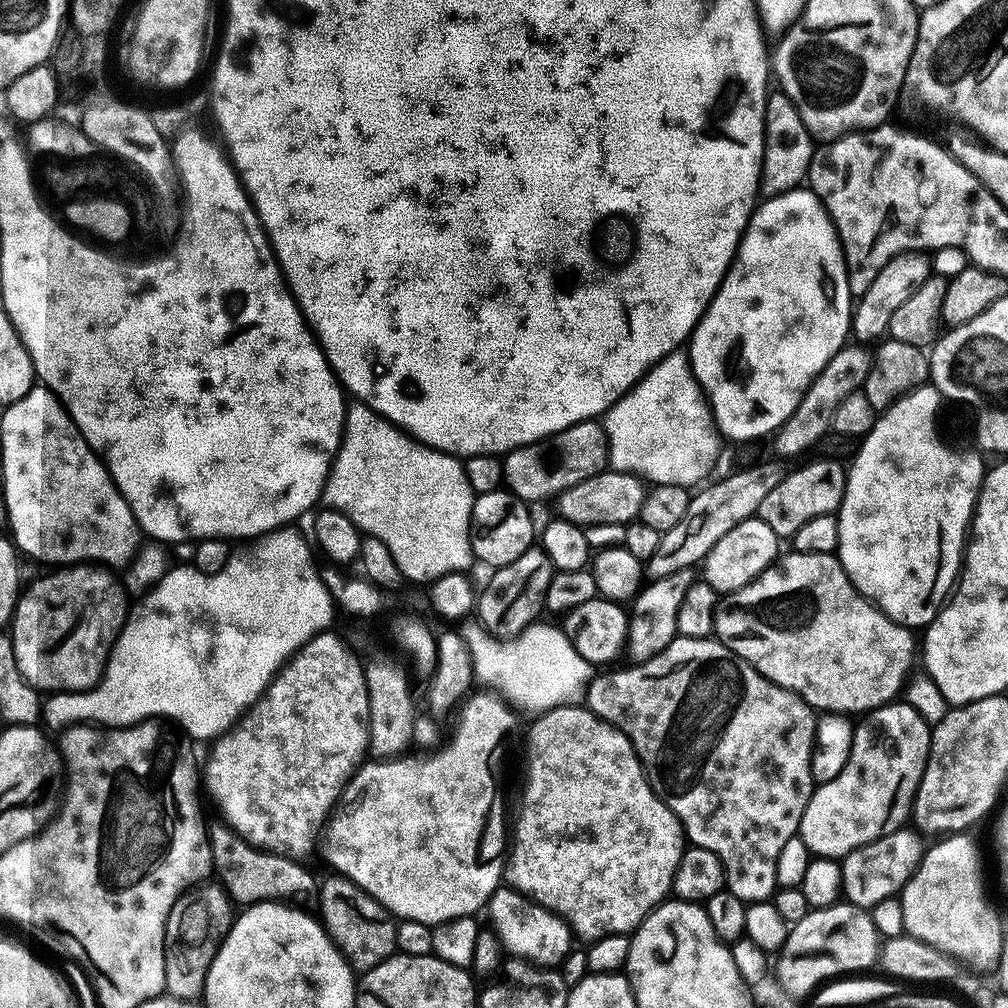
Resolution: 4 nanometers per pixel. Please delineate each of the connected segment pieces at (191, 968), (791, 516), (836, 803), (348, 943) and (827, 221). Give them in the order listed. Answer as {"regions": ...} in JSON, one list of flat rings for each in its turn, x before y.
{"regions":[[[204,882,193,886,187,892,180,893,170,910,170,918,166,918,166,934,164,935,164,986,167,995,179,1000,199,1001,204,994,206,974,218,954,220,944,228,936,234,919,233,901,223,887,216,882]],[[812,460,792,473,781,475,774,490,762,498,762,506,758,518,774,530,774,534,781,538,791,538,810,518,831,516,839,509,844,500,844,481,846,468,836,460]],[[893,702,872,709,861,720,864,721,857,723,852,733,850,754,846,758,846,766,842,766,842,774,819,785,802,814,799,843,804,843,812,854,820,858,849,856,858,846,874,842,885,832,897,832,905,827,919,783,922,782,923,771,926,770,932,728,927,720,920,717,918,710,906,702]],[[332,874,318,888,319,919,336,949,357,973,363,974,378,966,397,951,396,925,391,912,386,911,366,890,362,890,346,876]],[[801,186,784,192,780,196,767,197,753,212,743,236,740,237,740,246,736,250,736,256,732,259,732,265,724,276,720,289,714,294,714,298,704,311,704,317,696,324,690,337,690,345,687,349,688,359,692,362,692,372,704,391,709,408,712,409,712,418,716,421,717,429,721,437,732,440,756,440,759,436,771,437,773,432,783,426,786,418,794,414,798,402,803,398,804,392,814,382,814,378,838,354,838,350,845,347,849,339,852,327,852,310,854,297,848,285,848,264,844,260,844,248,840,245,840,239,836,228,824,209,824,203,807,187]]]}

